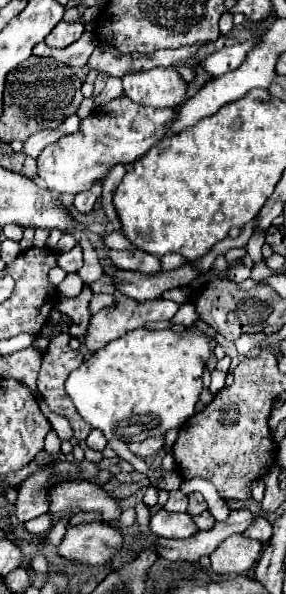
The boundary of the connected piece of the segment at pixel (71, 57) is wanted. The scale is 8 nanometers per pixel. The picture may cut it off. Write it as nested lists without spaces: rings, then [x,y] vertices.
[[[85,30],[81,34],[81,38],[77,42],[73,42],[71,46],[64,49],[50,48],[45,42],[41,42],[33,48],[32,54],[39,57],[53,57],[59,62],[69,64],[69,66],[79,66],[81,68],[89,60],[95,46],[97,46],[97,36],[93,32]]]

